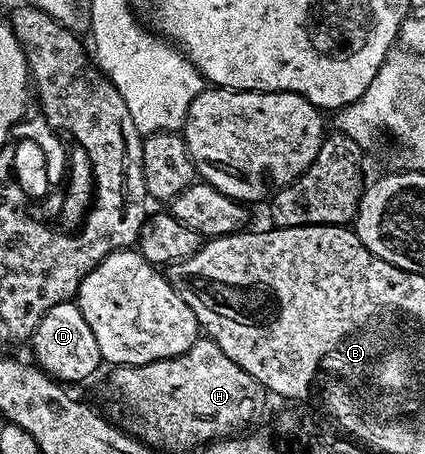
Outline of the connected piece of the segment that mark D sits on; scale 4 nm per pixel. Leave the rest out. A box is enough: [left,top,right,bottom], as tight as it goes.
[31,300,103,384]

